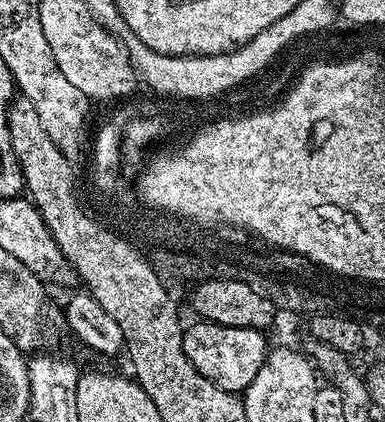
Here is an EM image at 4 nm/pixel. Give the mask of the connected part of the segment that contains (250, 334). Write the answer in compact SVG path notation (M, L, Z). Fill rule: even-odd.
M197 321L184 331L182 348L186 352L186 360L190 360L199 374L206 376L206 380L218 388L244 392L263 368L266 359L264 334L250 326L223 326L212 321Z

